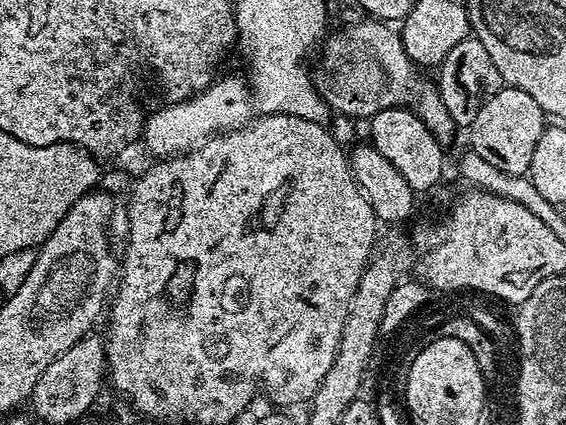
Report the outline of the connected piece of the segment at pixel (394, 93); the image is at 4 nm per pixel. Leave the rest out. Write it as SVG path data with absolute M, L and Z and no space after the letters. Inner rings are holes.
M365 20L369 22L357 22L338 34L330 33L324 39L325 51L321 54L321 63L317 70L312 71L313 85L317 87L319 96L325 101L330 111L338 115L345 115L354 120L372 120L379 112L383 112L392 106L403 106L420 116L423 124L427 124L430 132L443 144L449 144L455 133L455 127L451 120L451 112L447 112L447 104L443 104L441 91L437 89L436 81L428 82L420 78L418 67L409 59L403 48L403 40L400 33L390 23L384 20Z

